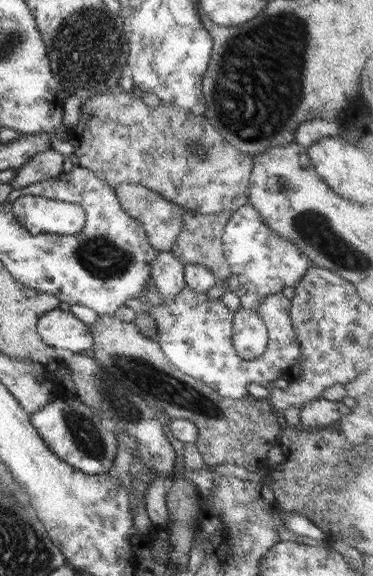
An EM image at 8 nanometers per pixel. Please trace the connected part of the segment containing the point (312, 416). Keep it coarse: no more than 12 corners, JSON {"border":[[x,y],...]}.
{"border":[[319,397],[303,405],[299,425],[325,428],[351,411],[347,401]]}

